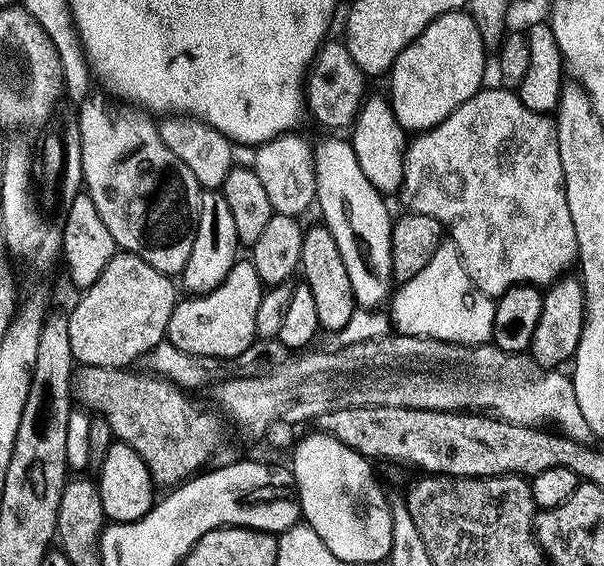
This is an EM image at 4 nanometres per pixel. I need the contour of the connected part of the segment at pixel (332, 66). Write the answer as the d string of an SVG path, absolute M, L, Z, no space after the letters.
M324 40L317 55L311 60L311 67L305 78L305 109L310 116L311 113L315 116L319 124L331 129L327 131L347 131L359 118L360 108L369 93L369 81L361 67L353 63L353 55L349 55L346 44L342 40L331 40Z

